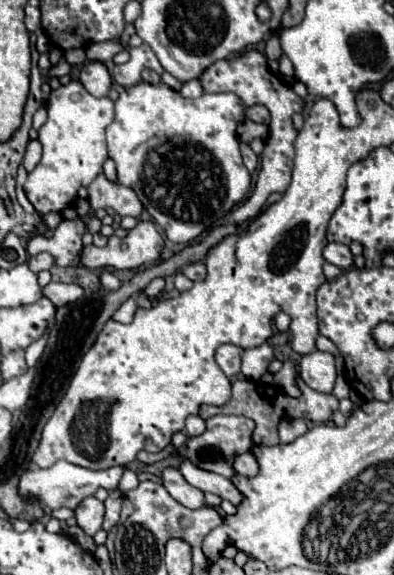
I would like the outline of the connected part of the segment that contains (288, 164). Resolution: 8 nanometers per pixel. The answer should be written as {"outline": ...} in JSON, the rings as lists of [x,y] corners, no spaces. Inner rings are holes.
{"outline":[[[251,50],[235,60],[231,60],[229,64],[213,64],[211,68],[207,68],[201,74],[201,84],[205,88],[205,92],[233,92],[237,94],[245,106],[251,104],[263,104],[269,108],[271,112],[271,126],[269,126],[269,136],[265,140],[265,150],[261,154],[261,172],[257,176],[257,184],[253,194],[247,198],[247,202],[241,204],[241,208],[235,208],[232,211],[232,219],[241,224],[245,220],[253,220],[265,200],[269,198],[271,192],[285,192],[289,182],[291,182],[291,168],[293,168],[293,158],[295,158],[295,150],[293,150],[293,142],[297,138],[297,130],[293,126],[293,114],[303,110],[303,100],[291,90],[291,86],[287,86],[279,76],[271,74],[271,70],[265,66],[265,56],[259,54],[257,50]]]}

